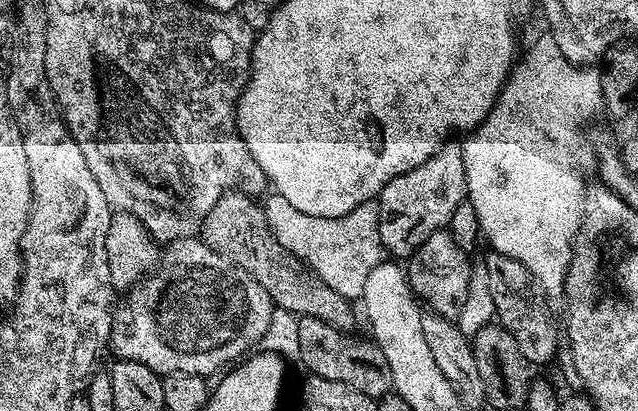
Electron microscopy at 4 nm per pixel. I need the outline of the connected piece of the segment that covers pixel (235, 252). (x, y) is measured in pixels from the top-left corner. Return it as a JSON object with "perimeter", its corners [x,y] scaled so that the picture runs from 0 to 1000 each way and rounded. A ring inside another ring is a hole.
{"perimeter":[[[354,467],[324,521],[312,567],[313,582],[320,584],[332,613],[343,618],[343,628],[393,667],[393,676],[406,686],[412,706],[418,706],[433,747],[461,759],[467,774],[500,774],[525,793],[533,808],[547,808],[553,788],[555,742],[525,706],[519,706],[519,696],[491,669],[455,613],[444,608],[444,599],[437,599],[431,569],[425,569],[425,550],[418,550],[414,504],[397,487],[401,484],[395,474],[381,467]]]}

